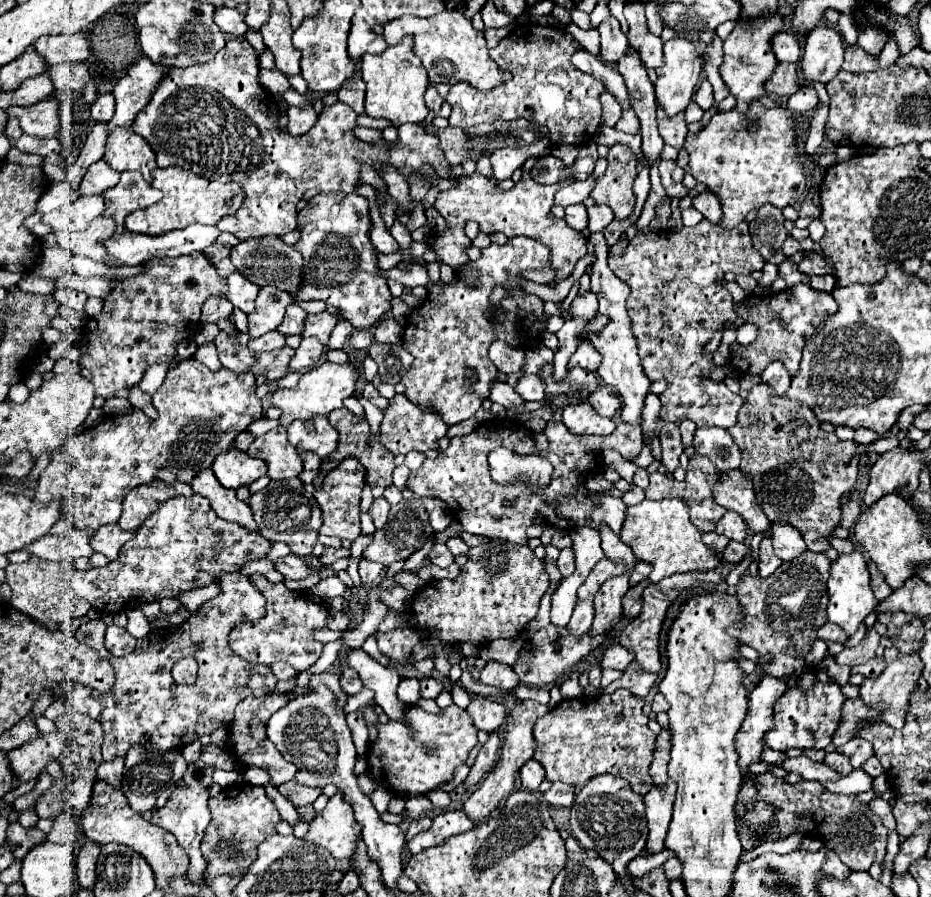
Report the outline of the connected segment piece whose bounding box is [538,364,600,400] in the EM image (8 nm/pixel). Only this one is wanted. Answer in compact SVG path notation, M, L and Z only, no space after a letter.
M544 364L538 372L542 380L546 382L546 394L548 396L576 396L578 400L586 400L594 388L598 388L600 380L594 372L588 372L584 368L570 368L568 376L564 380L552 378L552 364Z

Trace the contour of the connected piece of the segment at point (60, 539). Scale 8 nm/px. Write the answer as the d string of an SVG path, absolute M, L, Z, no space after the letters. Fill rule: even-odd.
M70 528L68 532L64 532L60 536L48 534L36 542L32 542L24 550L42 560L74 562L80 556L90 558L94 554L94 550L90 548L90 536L94 536L94 532L82 532L78 528Z

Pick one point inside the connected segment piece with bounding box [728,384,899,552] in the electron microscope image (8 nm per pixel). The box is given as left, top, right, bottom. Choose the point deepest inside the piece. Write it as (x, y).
(799, 477)

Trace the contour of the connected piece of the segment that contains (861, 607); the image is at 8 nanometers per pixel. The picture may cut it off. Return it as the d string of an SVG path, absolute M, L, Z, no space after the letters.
M854 550L852 554L840 554L832 564L830 564L830 580L828 580L828 622L838 624L848 636L852 636L858 626L864 622L864 618L878 606L878 600L874 598L870 590L870 574L868 574L868 564L860 550Z

